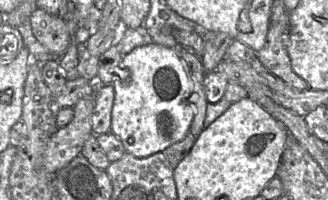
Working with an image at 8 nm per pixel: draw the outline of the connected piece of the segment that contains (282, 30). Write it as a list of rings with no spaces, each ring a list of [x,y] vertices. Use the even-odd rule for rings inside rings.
[[[290,23],[269,25],[265,45],[256,51],[257,57],[265,68],[286,84],[297,90],[309,89],[308,83],[298,76],[291,67],[289,57]]]

